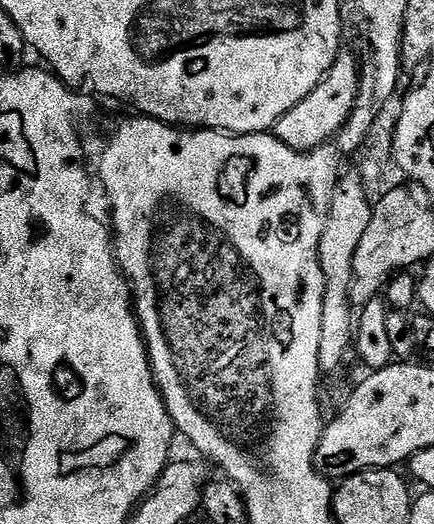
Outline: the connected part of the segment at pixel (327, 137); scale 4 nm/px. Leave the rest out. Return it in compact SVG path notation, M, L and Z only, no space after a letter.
M342 52L334 60L334 65L329 65L328 71L322 80L288 114L284 114L274 125L273 135L278 137L292 150L297 152L310 152L319 148L321 144L331 143L337 137L338 131L348 122L355 104L358 102L358 85L360 83L360 60L350 52Z

